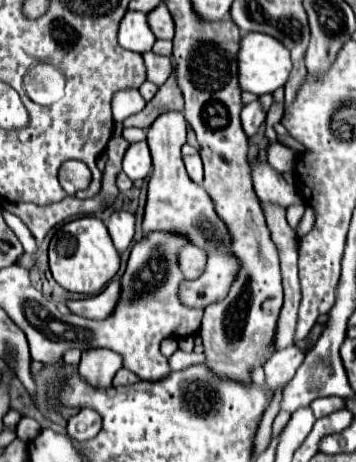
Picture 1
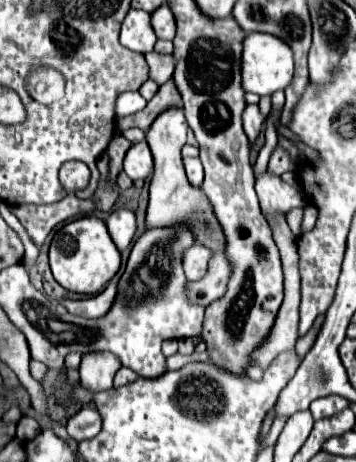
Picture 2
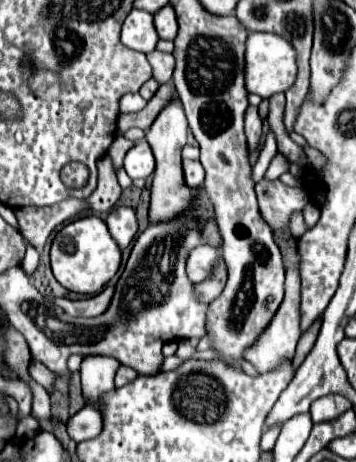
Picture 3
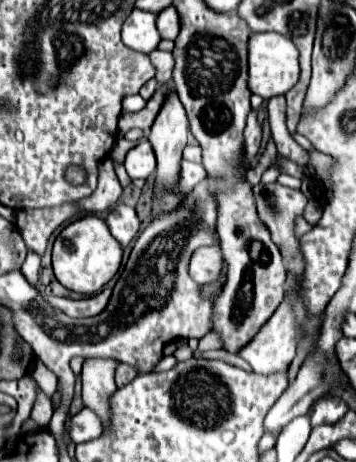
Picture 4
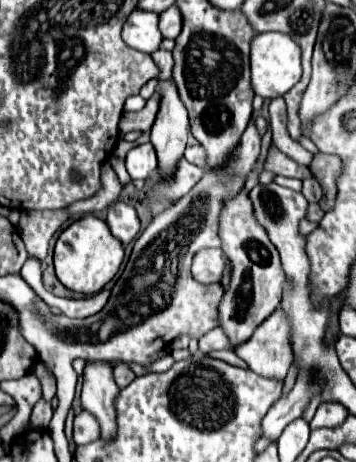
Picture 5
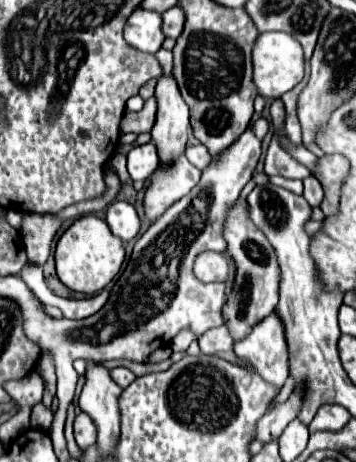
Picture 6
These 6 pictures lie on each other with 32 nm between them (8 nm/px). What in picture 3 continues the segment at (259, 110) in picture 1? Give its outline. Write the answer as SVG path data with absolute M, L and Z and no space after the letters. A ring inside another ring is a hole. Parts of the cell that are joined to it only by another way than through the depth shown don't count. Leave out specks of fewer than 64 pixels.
M250 106L246 110L246 116L244 116L244 132L246 132L246 138L248 138L248 148L250 150L256 150L258 140L260 140L260 134L262 134L262 118L260 118L256 106Z

